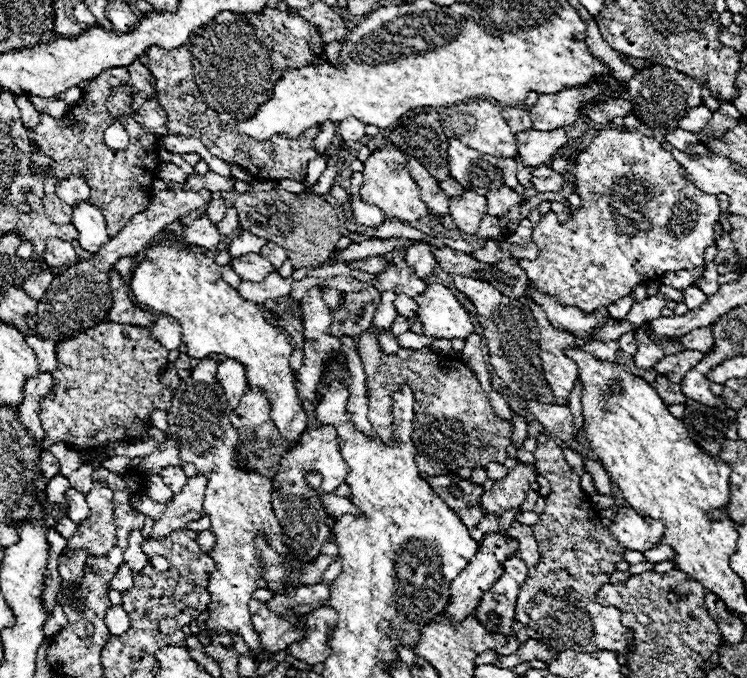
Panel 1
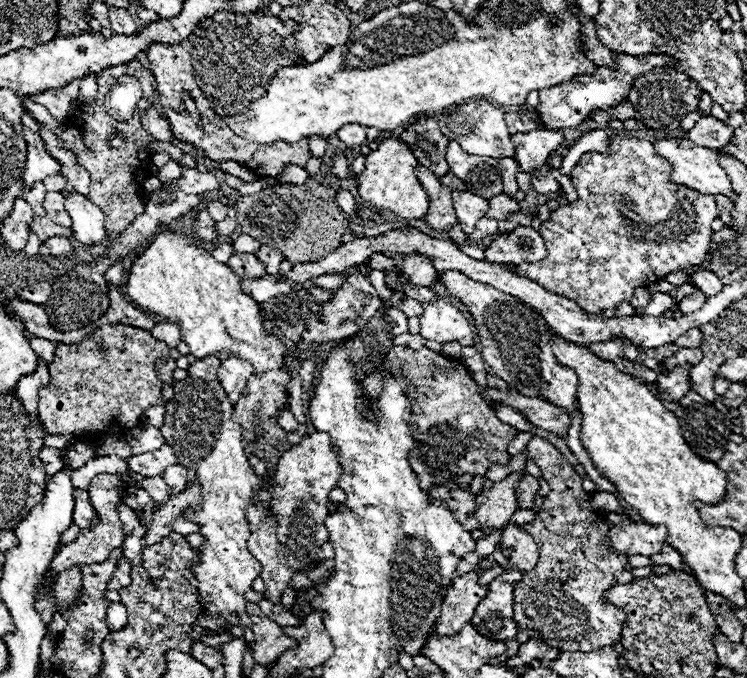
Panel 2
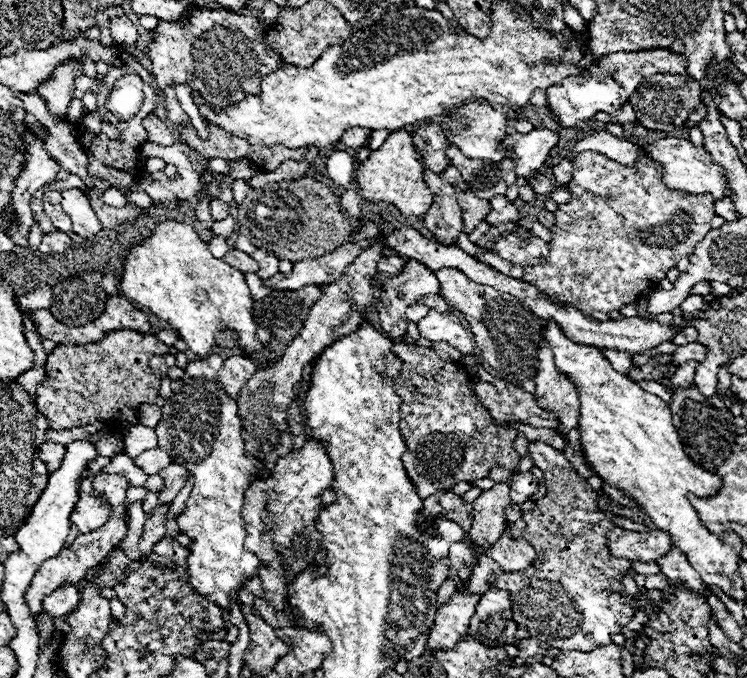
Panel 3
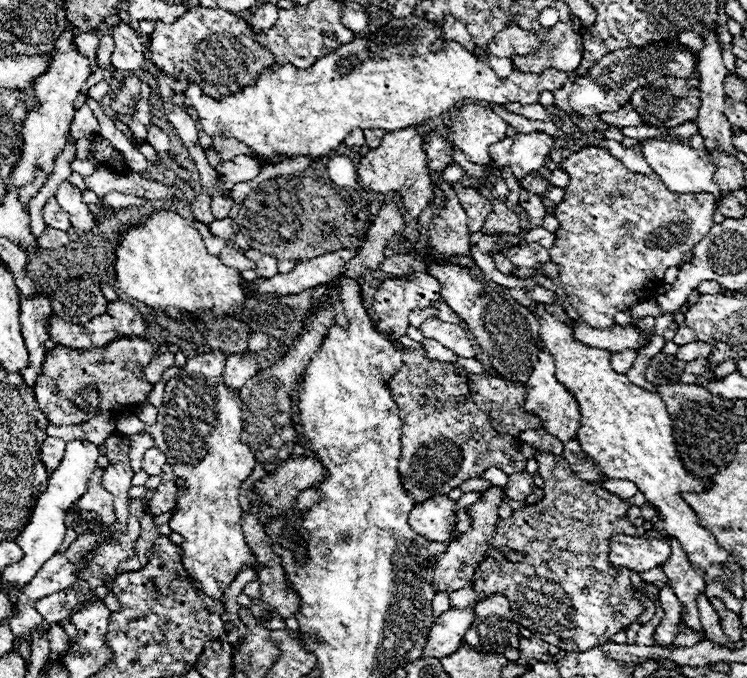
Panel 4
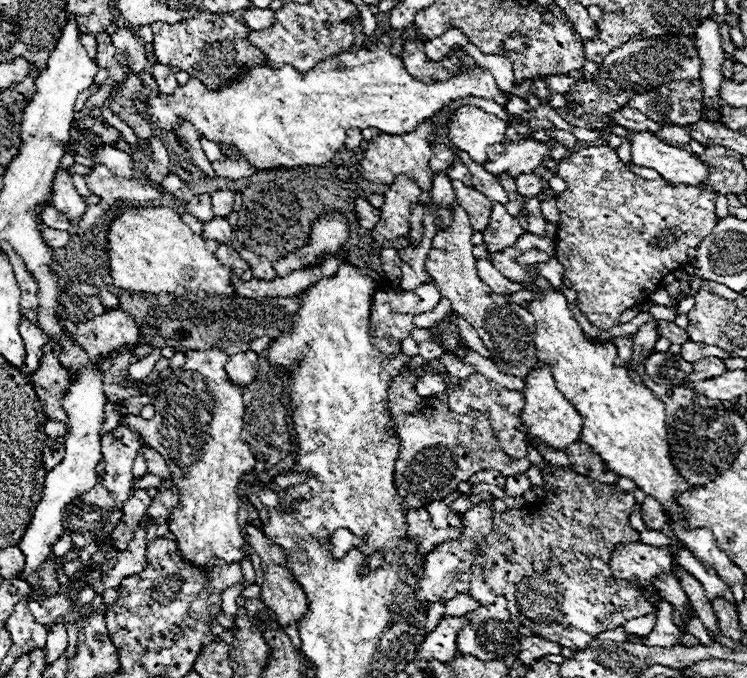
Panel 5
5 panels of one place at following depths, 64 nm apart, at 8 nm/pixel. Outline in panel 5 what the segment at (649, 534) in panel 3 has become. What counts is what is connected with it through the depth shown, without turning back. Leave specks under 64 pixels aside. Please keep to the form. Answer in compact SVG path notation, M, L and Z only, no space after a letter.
M642 542L618 544L610 556L610 568L616 578L626 578L632 584L652 584L652 576L666 574L672 566L672 554L666 546L650 546Z

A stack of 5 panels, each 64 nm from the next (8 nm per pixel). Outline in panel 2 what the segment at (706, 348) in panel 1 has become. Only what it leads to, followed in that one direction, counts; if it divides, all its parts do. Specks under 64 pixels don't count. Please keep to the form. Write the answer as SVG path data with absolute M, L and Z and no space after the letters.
M688 330L688 334L676 338L674 344L680 346L680 348L700 348L702 346L702 338L704 338L702 330Z

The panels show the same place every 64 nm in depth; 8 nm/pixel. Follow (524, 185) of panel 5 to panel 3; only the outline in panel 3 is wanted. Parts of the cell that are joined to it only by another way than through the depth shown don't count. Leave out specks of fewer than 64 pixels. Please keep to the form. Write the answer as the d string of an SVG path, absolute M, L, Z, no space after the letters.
M540 172L528 176L526 180L530 182L530 186L532 186L532 190L534 190L536 194L548 194L548 192L552 192L552 190L556 188L554 180L550 180L546 174L540 174Z

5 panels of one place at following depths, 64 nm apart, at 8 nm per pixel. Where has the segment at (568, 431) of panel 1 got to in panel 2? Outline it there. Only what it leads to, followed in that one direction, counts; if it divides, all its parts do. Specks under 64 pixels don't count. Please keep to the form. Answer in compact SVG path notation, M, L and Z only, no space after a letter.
M482 390L484 398L492 404L494 400L502 400L504 404L516 408L530 424L536 424L560 438L566 440L568 436L568 428L570 428L570 418L568 418L568 412L550 404L550 402L544 402L540 398L528 398L528 396L522 396L518 392L502 392L502 390Z

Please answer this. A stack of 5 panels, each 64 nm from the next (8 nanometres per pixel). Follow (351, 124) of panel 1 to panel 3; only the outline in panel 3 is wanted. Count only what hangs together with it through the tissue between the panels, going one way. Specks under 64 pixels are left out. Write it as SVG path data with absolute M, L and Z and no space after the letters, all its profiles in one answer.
M352 128L352 130L344 130L340 142L344 142L350 148L362 148L368 140L368 130L364 128Z

